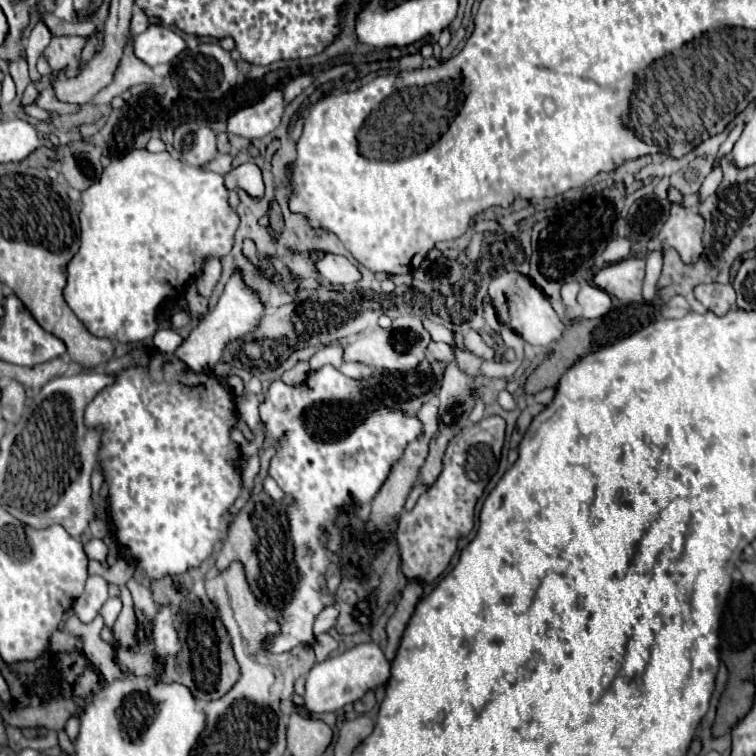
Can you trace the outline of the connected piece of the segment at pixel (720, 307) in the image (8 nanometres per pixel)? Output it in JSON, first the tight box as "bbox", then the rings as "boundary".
{"bbox":[694,284,736,314],"boundary":[[[712,284],[710,291],[706,286],[697,286],[694,289],[694,295],[700,300],[708,310],[712,310],[714,314],[724,314],[732,308],[736,294],[734,288],[730,284],[722,286],[722,284]]]}

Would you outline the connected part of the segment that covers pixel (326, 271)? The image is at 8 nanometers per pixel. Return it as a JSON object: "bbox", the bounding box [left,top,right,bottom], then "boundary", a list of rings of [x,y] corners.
{"bbox":[318,254,362,284],"boundary":[[[328,254],[318,262],[318,272],[330,282],[330,284],[354,284],[362,280],[360,270],[348,262],[344,256]]]}

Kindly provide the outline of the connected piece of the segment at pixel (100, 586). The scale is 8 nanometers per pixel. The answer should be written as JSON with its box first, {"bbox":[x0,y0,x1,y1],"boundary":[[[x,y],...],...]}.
{"bbox":[72,574,108,622],"boundary":[[[90,574],[82,596],[74,602],[72,608],[82,622],[90,622],[100,612],[100,606],[106,602],[106,598],[108,598],[108,582],[102,576]]]}

